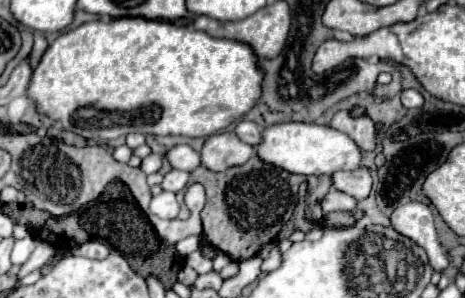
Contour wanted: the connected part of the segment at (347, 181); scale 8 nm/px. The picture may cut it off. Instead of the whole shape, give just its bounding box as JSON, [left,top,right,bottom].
[332,168,372,200]

